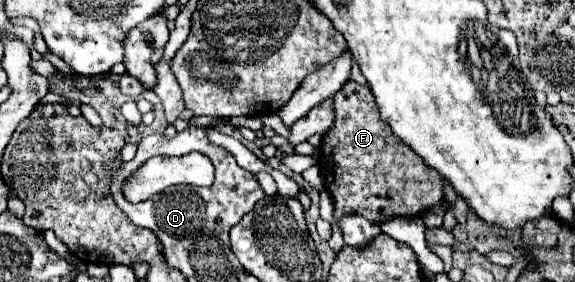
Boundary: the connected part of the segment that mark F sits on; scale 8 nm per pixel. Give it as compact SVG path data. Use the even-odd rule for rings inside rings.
M348 81L344 91L338 91L332 99L336 121L324 135L320 165L326 187L334 199L336 221L346 213L358 213L374 223L392 215L412 217L444 201L440 173L430 169L422 157L382 121L368 85Z

